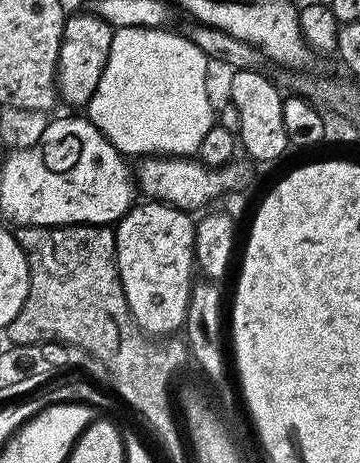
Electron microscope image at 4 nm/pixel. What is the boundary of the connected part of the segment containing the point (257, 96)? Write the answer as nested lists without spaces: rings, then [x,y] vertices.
[[[260,69],[252,70],[233,70],[231,76],[233,79],[229,82],[229,98],[233,101],[233,106],[237,109],[235,120],[239,124],[239,146],[242,151],[246,150],[248,157],[254,163],[273,162],[285,149],[290,149],[290,142],[287,136],[287,130],[283,122],[283,94],[277,91],[277,86],[265,74],[260,74]]]

